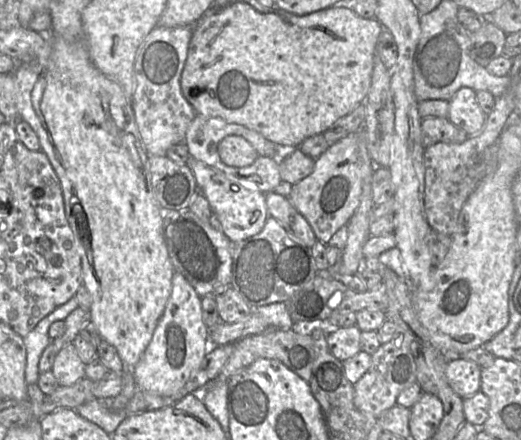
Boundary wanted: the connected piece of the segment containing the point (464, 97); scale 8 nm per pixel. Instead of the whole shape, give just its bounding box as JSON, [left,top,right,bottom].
[447,87,487,136]

